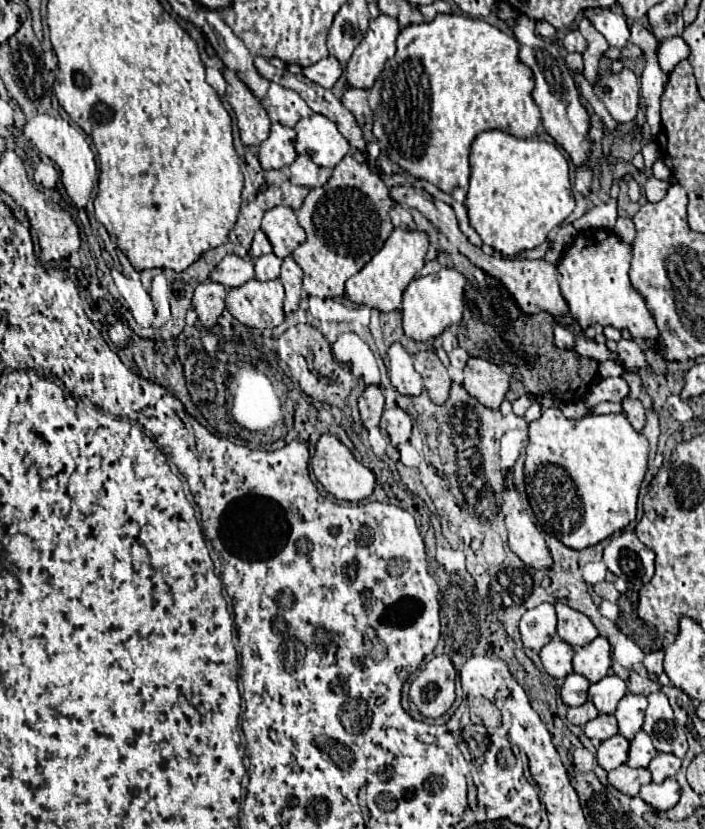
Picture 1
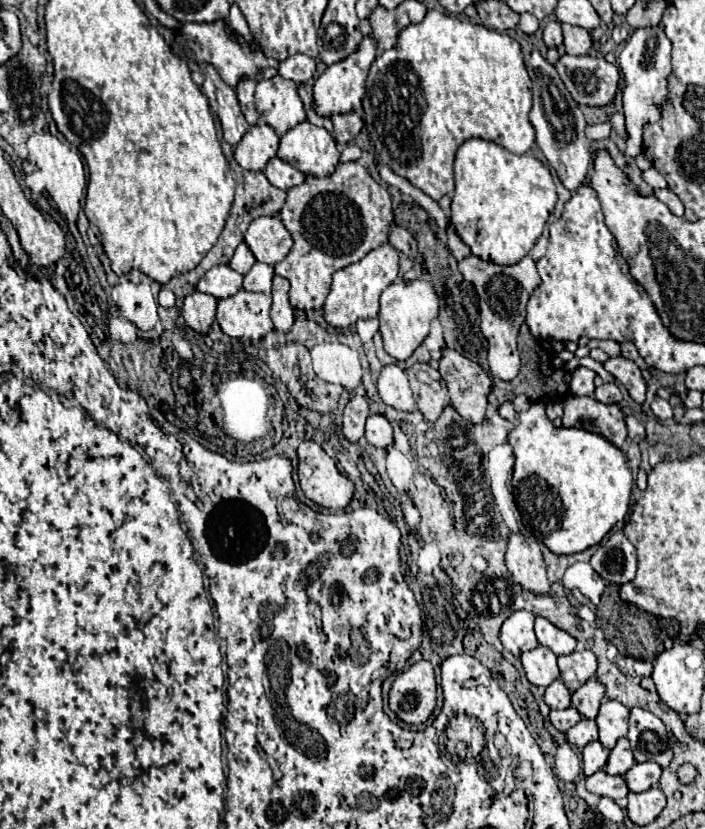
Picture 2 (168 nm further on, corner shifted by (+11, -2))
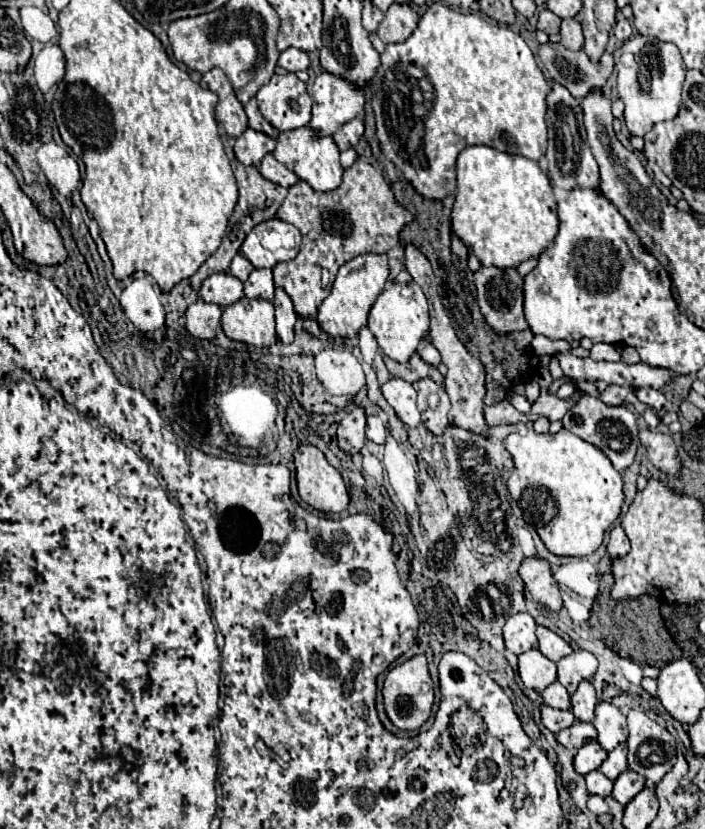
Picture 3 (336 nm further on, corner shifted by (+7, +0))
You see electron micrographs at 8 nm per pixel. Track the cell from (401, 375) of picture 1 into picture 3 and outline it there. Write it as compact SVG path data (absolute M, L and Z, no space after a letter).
M389 378L381 386L381 390L385 400L407 426L417 426L421 422L417 410L417 390L413 388L413 384L405 382L403 378Z

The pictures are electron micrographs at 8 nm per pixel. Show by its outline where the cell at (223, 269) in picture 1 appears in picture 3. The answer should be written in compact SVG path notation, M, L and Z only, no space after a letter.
M229 272L211 274L205 278L201 286L201 298L205 302L213 302L219 306L229 306L229 302L237 302L243 296L243 282Z

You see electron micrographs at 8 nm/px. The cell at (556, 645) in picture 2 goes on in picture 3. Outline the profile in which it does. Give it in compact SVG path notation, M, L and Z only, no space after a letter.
M537 626L537 638L539 638L539 650L553 662L557 662L563 656L569 656L573 652L569 642L565 642L559 634L555 634L553 630L549 630L545 626Z

